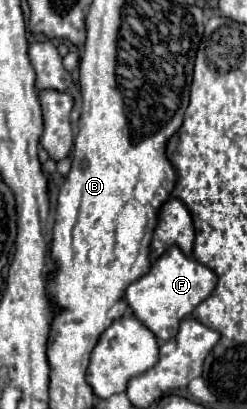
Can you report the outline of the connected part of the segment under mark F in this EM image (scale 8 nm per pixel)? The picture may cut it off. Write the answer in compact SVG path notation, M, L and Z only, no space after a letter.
M169 247L149 269L149 273L145 273L141 279L137 279L135 283L131 283L125 291L125 301L127 305L133 309L133 315L161 341L169 341L173 339L173 335L177 335L177 327L181 323L183 317L187 317L201 301L205 301L211 291L217 285L217 275L213 275L213 271L201 263L197 263L191 257L185 257L179 247Z

